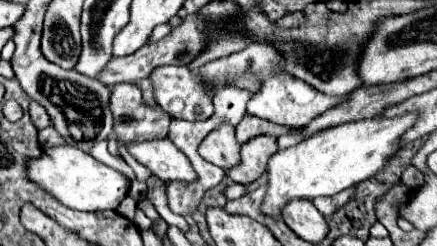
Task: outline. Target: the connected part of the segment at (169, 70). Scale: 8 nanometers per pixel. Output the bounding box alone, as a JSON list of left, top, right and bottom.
[148,66,212,122]

